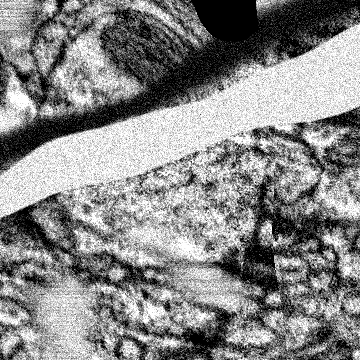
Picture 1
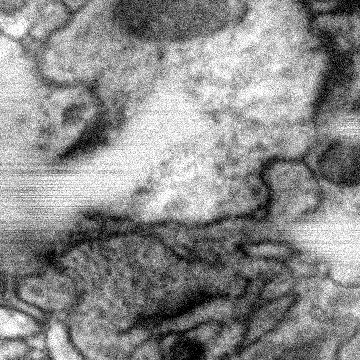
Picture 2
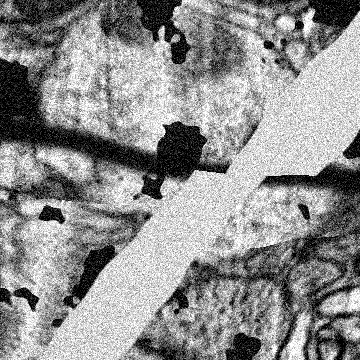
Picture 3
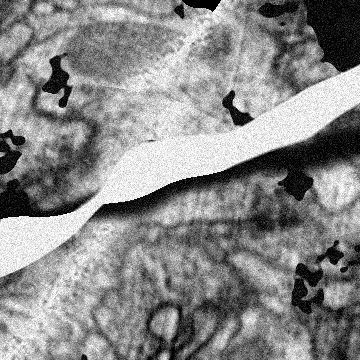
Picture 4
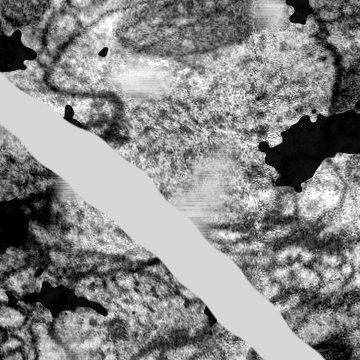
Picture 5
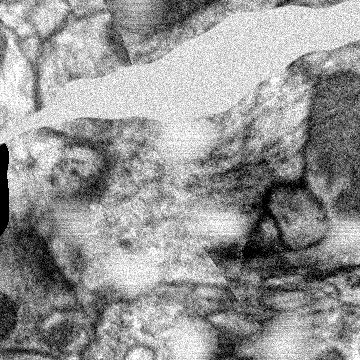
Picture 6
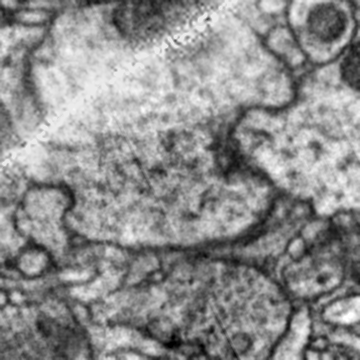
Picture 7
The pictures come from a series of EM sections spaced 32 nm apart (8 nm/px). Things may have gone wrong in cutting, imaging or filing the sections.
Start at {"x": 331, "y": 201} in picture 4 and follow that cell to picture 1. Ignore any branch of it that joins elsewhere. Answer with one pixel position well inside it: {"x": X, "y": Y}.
{"x": 295, "y": 169}

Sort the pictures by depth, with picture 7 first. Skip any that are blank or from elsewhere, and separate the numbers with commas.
7, 2, 3, 5, 1, 6, 4

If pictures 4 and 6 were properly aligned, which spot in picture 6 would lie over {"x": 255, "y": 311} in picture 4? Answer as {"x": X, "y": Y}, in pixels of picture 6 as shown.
{"x": 230, "y": 359}

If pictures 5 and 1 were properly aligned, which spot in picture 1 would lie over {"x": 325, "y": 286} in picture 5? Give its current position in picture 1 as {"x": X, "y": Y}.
{"x": 313, "y": 277}

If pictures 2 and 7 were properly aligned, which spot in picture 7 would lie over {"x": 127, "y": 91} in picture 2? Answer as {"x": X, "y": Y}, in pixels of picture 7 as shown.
{"x": 208, "y": 117}

